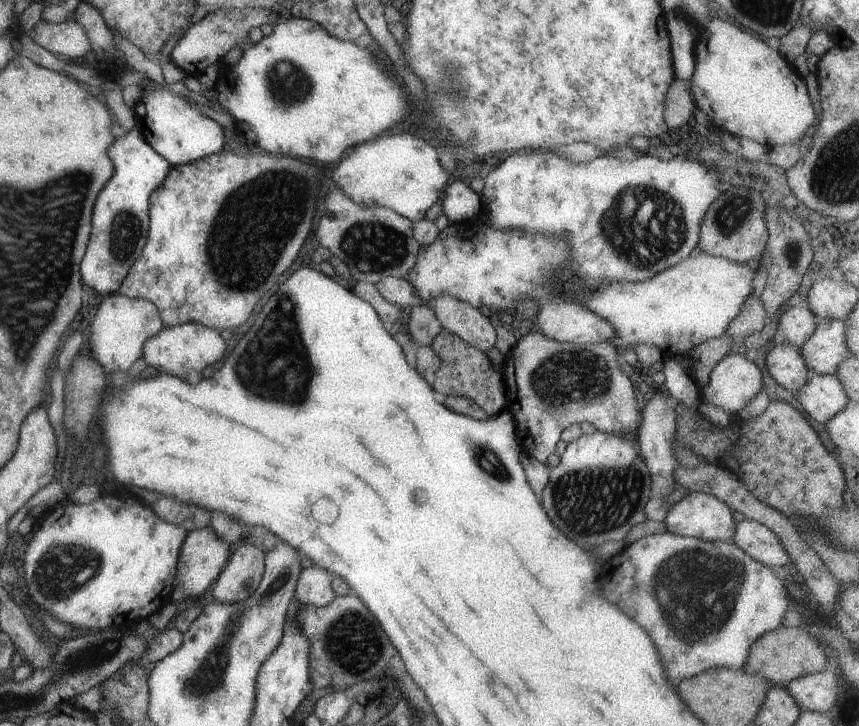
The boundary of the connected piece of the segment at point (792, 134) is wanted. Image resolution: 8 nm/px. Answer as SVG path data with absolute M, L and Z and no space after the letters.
M718 18L698 28L694 42L694 67L688 82L694 104L719 128L734 137L749 138L767 149L775 145L788 145L799 140L805 129L815 124L816 108L808 97L803 72L790 64L778 50L772 50L765 40L747 29L735 27Z

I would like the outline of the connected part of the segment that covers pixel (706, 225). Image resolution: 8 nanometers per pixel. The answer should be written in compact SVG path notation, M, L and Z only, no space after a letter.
M722 186L719 196L711 202L703 215L698 232L701 253L723 257L736 263L757 263L765 246L768 230L764 223L766 204L758 192L739 186Z

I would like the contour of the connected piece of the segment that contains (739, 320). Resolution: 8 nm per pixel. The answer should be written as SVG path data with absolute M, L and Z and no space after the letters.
M752 293L742 302L740 311L731 319L726 328L729 336L751 335L765 326L766 310L760 297Z

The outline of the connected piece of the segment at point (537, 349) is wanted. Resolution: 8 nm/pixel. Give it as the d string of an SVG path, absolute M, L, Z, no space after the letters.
M531 330L522 336L504 356L502 377L506 386L507 404L515 423L515 440L518 440L521 452L530 454L533 459L545 464L549 454L554 453L554 443L560 439L560 432L573 423L589 423L597 430L623 435L636 430L640 423L640 410L635 410L634 389L628 376L617 365L615 349L617 343L603 341L597 344L560 343Z

